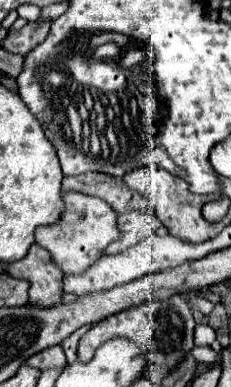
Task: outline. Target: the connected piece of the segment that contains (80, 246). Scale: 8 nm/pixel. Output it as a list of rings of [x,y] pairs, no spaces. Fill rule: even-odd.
[[[63,192],[63,200],[65,200],[65,214],[61,216],[61,220],[53,226],[37,228],[35,236],[37,244],[51,254],[51,258],[65,274],[79,274],[87,270],[97,258],[101,258],[107,244],[111,244],[119,236],[117,214],[105,200],[91,198],[87,194]]]

